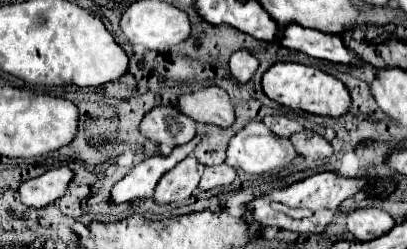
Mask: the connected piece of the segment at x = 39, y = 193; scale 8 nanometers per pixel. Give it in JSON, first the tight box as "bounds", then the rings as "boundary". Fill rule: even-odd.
{"bounds":[19,166,73,208],"boundary":[[[61,166],[61,168],[47,170],[45,174],[31,178],[27,182],[21,182],[19,186],[21,202],[29,208],[49,206],[65,194],[71,178],[73,178],[73,172],[67,166]]]}

